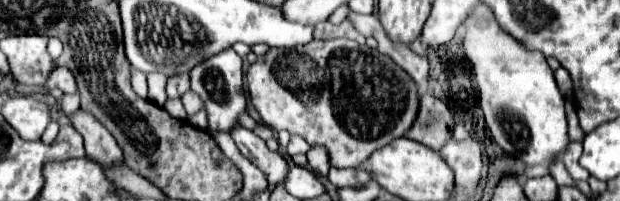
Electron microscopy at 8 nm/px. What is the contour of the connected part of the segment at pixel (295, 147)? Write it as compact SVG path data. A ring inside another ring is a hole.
M294 135L292 139L290 139L290 145L288 145L288 155L292 157L294 153L308 153L308 149L310 149L310 145L302 139L302 137L298 137L298 135Z

